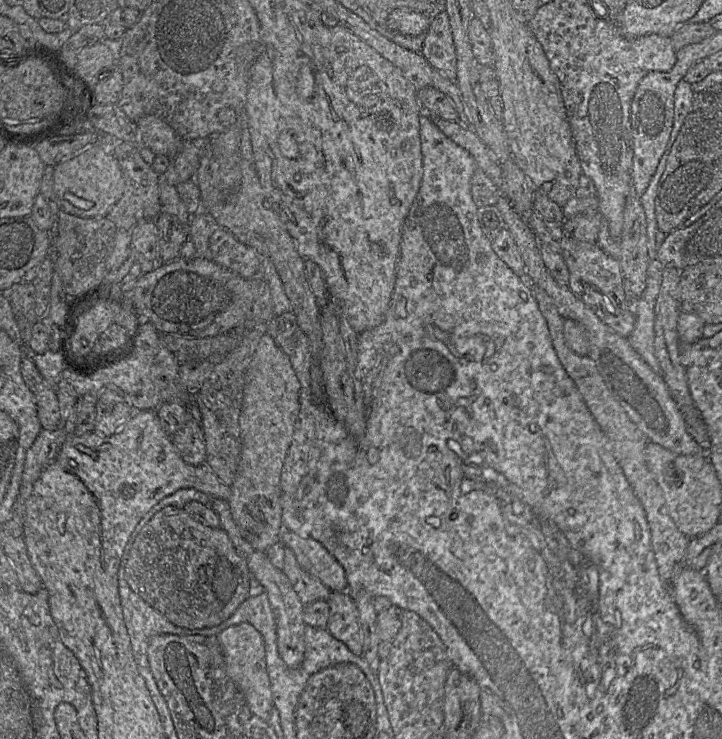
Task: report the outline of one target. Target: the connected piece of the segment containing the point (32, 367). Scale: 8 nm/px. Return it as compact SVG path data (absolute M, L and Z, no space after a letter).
M22 352L21 374L25 384L36 398L42 429L56 430L60 422L60 410L55 386L43 378L32 358L25 352Z

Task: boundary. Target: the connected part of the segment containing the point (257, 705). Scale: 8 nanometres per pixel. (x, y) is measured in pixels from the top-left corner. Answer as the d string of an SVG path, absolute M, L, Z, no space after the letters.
M249 623L230 626L216 635L221 647L228 676L245 697L252 714L266 721L273 707L270 681L266 671L265 647L262 635Z

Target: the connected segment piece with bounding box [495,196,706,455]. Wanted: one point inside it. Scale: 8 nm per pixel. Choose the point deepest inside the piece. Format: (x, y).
(642, 393)

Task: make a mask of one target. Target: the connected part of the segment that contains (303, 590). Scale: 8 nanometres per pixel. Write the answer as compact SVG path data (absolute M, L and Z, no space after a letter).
M284 546L283 549L284 558L281 570L289 579L302 604L307 605L317 600L326 600L332 591L299 566L290 548Z

